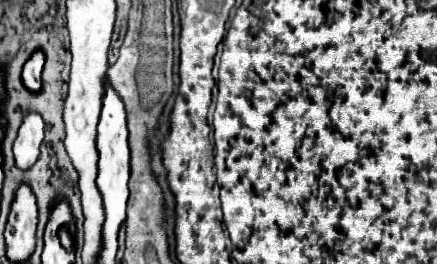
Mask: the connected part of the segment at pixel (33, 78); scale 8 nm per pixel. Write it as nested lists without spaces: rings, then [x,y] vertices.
[[[36,51],[24,65],[24,71],[22,71],[22,81],[24,81],[24,87],[30,91],[30,93],[40,93],[42,89],[42,65],[44,65],[44,55],[42,51]]]

